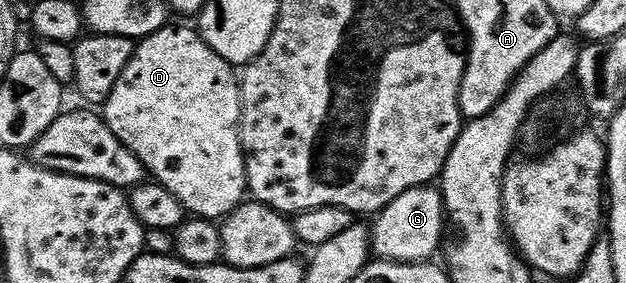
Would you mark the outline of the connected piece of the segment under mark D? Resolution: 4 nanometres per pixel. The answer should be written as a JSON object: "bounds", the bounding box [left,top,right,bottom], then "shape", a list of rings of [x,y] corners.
{"bounds":[100,24,247,219],"shape":[[[167,24],[160,27],[156,32],[137,39],[134,51],[132,52],[132,60],[128,60],[128,64],[124,64],[124,72],[120,72],[120,80],[116,80],[116,84],[112,84],[112,92],[108,92],[108,100],[103,102],[100,107],[100,113],[106,119],[108,128],[112,128],[112,132],[116,137],[138,157],[140,164],[144,164],[147,175],[153,181],[159,182],[164,188],[168,188],[168,192],[172,192],[172,196],[176,196],[176,200],[180,200],[183,211],[199,218],[221,219],[233,206],[243,201],[244,195],[247,193],[244,156],[242,155],[242,145],[238,135],[238,121],[240,120],[239,81],[240,78],[236,73],[235,67],[231,63],[225,62],[204,41],[197,29],[190,27],[189,30],[186,26]]]}

